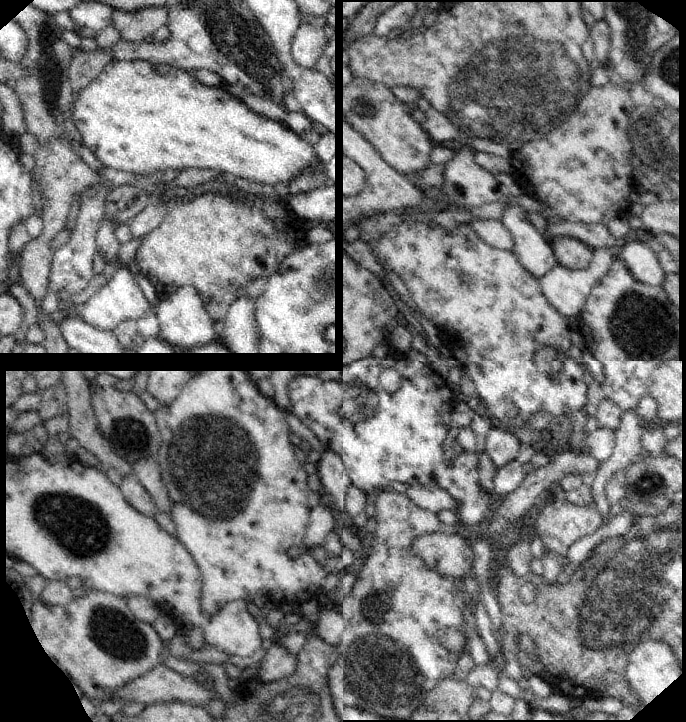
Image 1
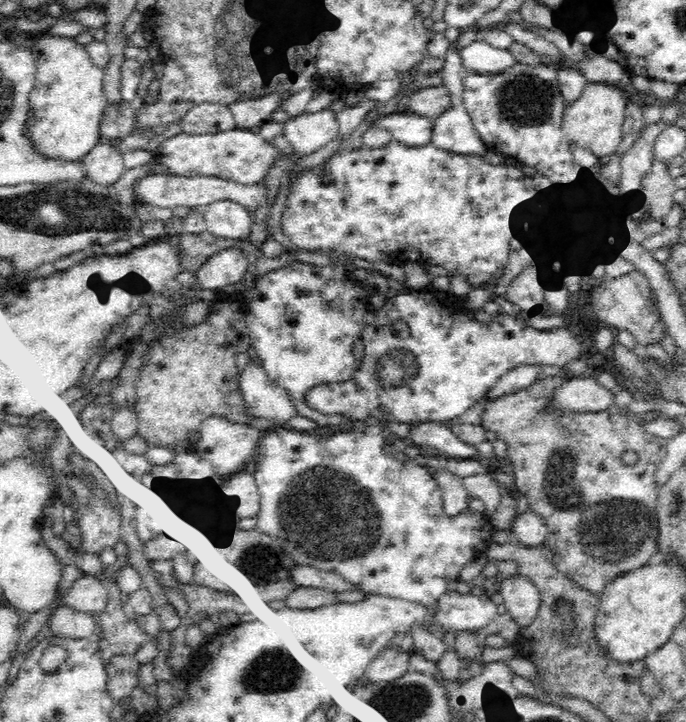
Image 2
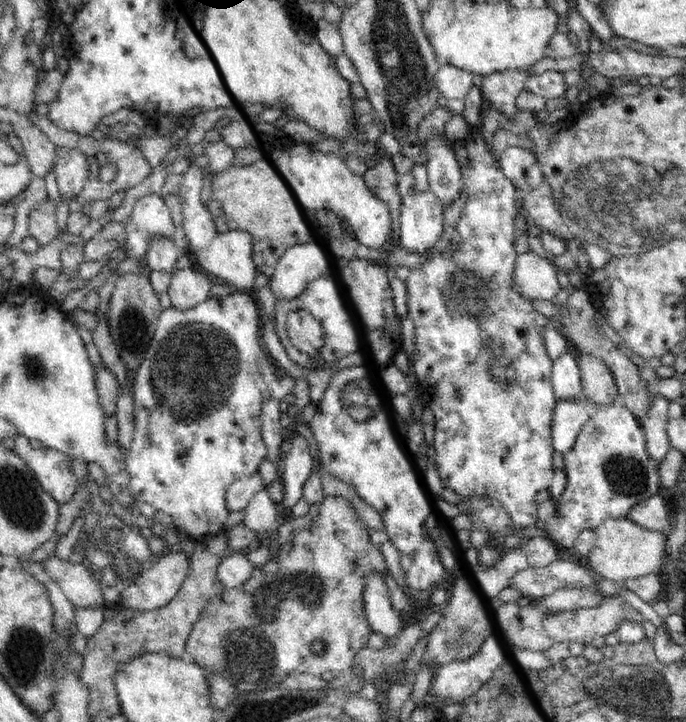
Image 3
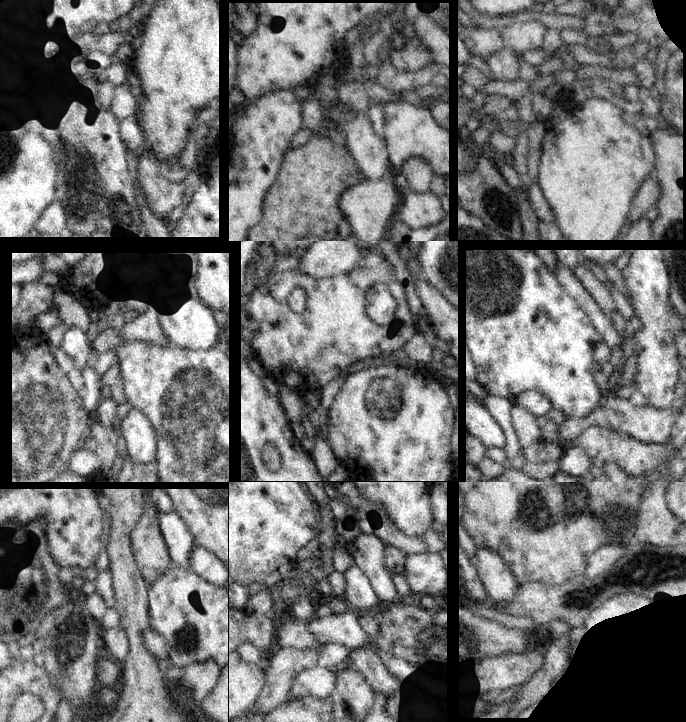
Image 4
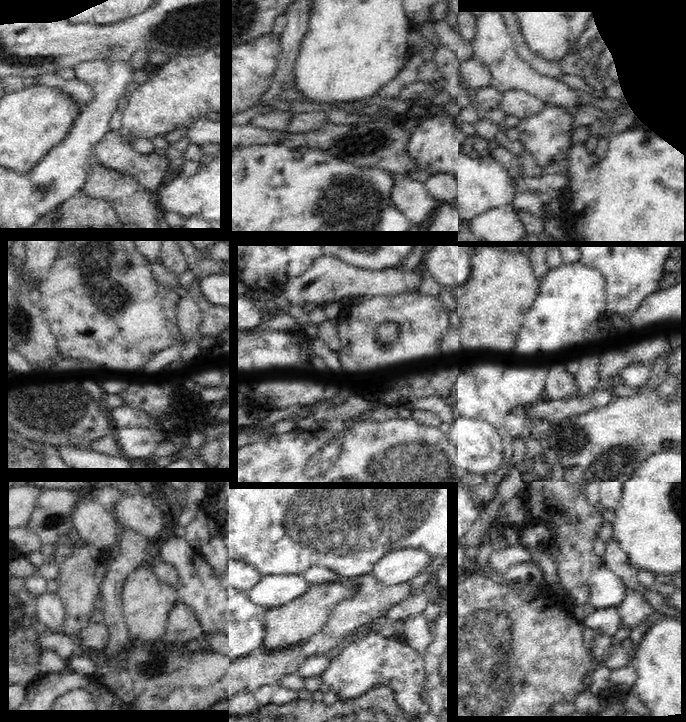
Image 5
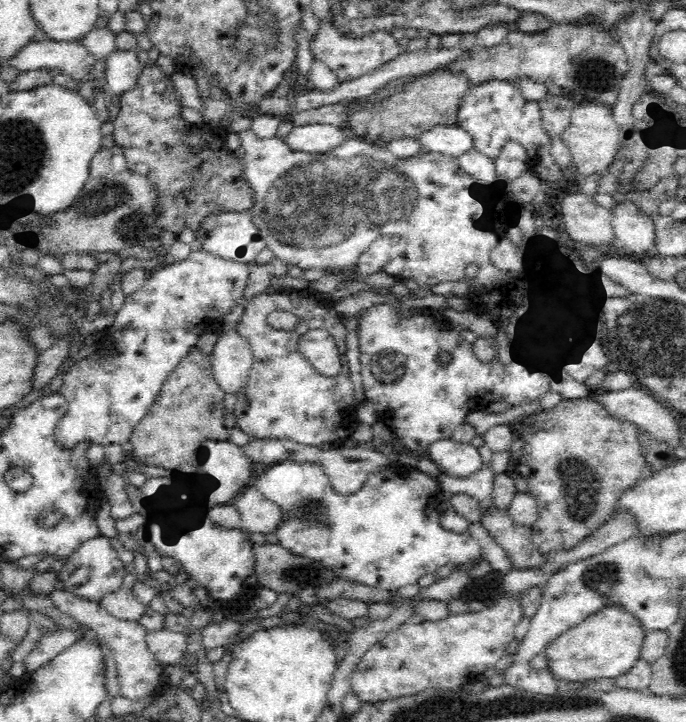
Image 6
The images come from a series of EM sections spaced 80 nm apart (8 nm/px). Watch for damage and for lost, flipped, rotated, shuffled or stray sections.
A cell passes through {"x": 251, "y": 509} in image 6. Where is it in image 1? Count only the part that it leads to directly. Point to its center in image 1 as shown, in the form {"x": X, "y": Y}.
{"x": 168, "y": 377}

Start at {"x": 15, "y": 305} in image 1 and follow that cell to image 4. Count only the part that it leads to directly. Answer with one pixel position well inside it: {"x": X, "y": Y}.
{"x": 443, "y": 47}

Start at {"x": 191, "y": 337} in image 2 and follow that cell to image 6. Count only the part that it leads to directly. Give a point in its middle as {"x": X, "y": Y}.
{"x": 189, "y": 409}

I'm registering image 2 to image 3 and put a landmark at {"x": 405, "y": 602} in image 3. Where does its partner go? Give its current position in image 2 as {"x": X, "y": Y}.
{"x": 605, "y": 370}

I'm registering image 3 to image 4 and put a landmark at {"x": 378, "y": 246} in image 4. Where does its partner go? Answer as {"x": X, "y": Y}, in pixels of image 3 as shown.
{"x": 263, "y": 283}

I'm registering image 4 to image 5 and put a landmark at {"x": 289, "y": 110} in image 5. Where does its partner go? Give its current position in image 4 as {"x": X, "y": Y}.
{"x": 591, "y": 268}

